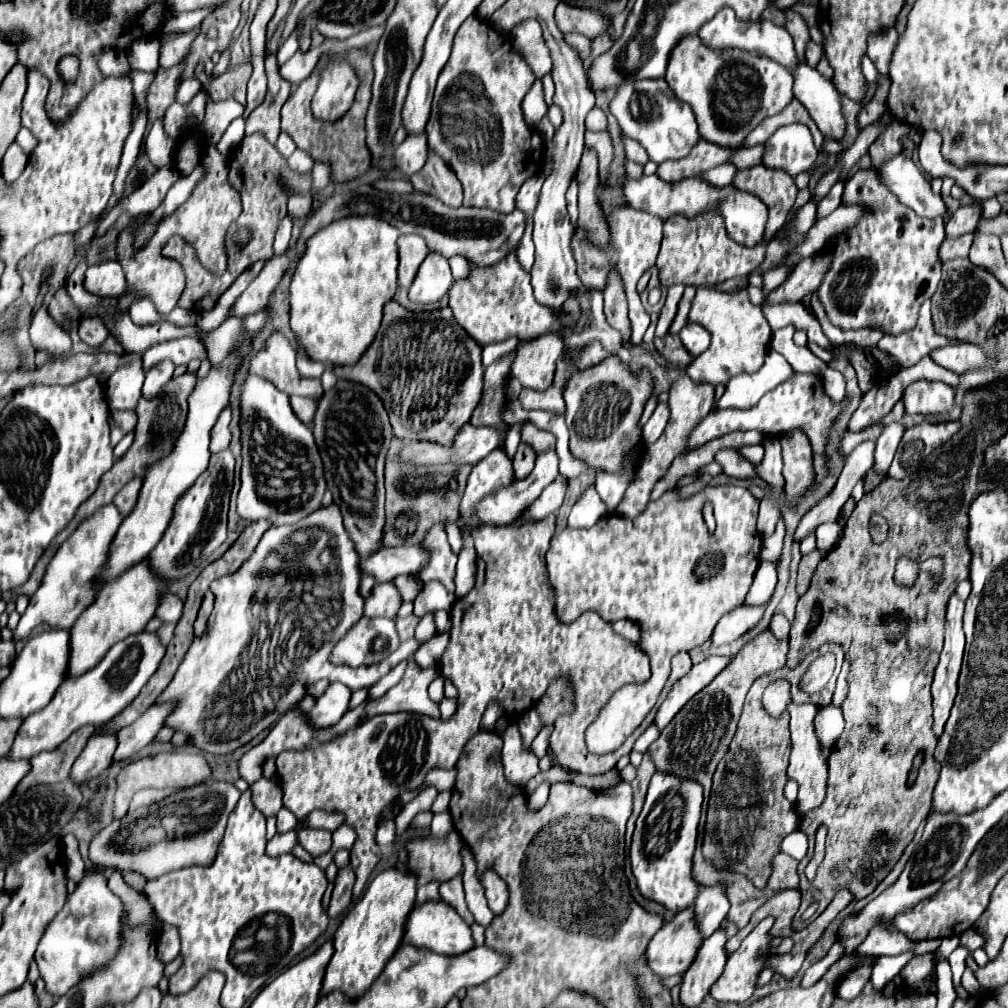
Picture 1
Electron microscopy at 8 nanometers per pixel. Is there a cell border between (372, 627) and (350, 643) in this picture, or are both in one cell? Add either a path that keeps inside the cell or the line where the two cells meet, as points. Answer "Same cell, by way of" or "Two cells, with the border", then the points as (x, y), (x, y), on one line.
Same cell, by way of (363, 640)

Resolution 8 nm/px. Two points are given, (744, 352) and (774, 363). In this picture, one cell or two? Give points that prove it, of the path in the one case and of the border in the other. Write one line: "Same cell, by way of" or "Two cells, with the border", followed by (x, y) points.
Two cells, with the border (725, 385), (735, 376), (760, 370), (770, 349)

